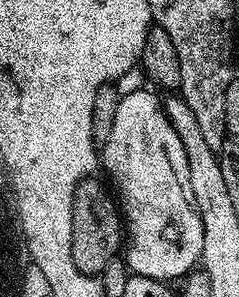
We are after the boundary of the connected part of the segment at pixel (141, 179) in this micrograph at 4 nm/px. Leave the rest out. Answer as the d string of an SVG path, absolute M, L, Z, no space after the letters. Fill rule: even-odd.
M150 91L125 92L119 98L112 133L100 147L100 167L110 174L120 204L127 268L140 277L178 281L199 266L204 225L196 209L184 145L172 129L160 99L158 103L155 92Z

